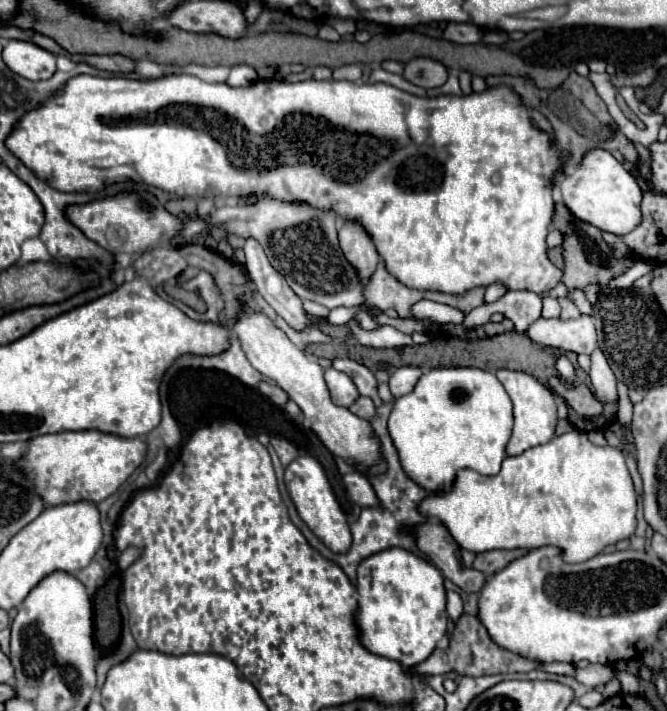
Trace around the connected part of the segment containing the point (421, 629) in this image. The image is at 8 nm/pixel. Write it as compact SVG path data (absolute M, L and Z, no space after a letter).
M384 549L366 557L358 565L358 609L354 621L364 649L374 655L414 667L422 663L444 637L446 615L446 589L442 573L428 561L404 551Z

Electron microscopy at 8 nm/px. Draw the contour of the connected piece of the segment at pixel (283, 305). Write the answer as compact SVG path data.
M246 239L244 253L246 253L246 269L252 283L256 285L256 291L292 327L302 329L304 325L308 325L310 321L306 319L306 313L302 309L302 299L296 297L296 293L292 293L286 279L270 265L260 243L254 239Z

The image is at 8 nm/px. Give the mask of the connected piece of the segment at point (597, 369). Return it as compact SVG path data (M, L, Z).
M596 349L592 353L592 369L590 369L590 379L592 379L592 389L598 401L602 403L618 403L618 387L616 387L616 377L606 361L606 357Z

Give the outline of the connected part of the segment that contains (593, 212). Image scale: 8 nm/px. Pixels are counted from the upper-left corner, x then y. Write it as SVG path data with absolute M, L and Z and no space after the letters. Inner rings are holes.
M604 149L588 151L576 171L564 177L560 189L562 201L572 211L572 215L580 217L580 221L592 223L602 231L624 235L640 223L642 189L638 187L636 179Z

